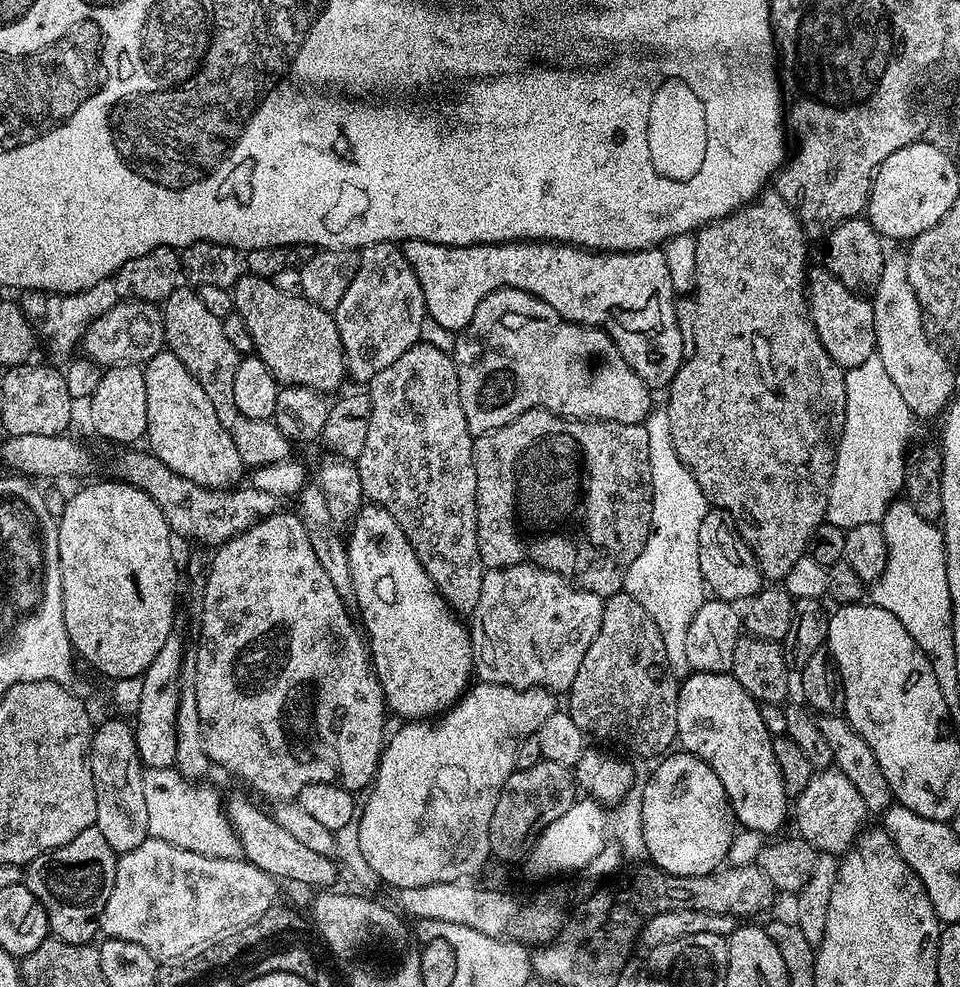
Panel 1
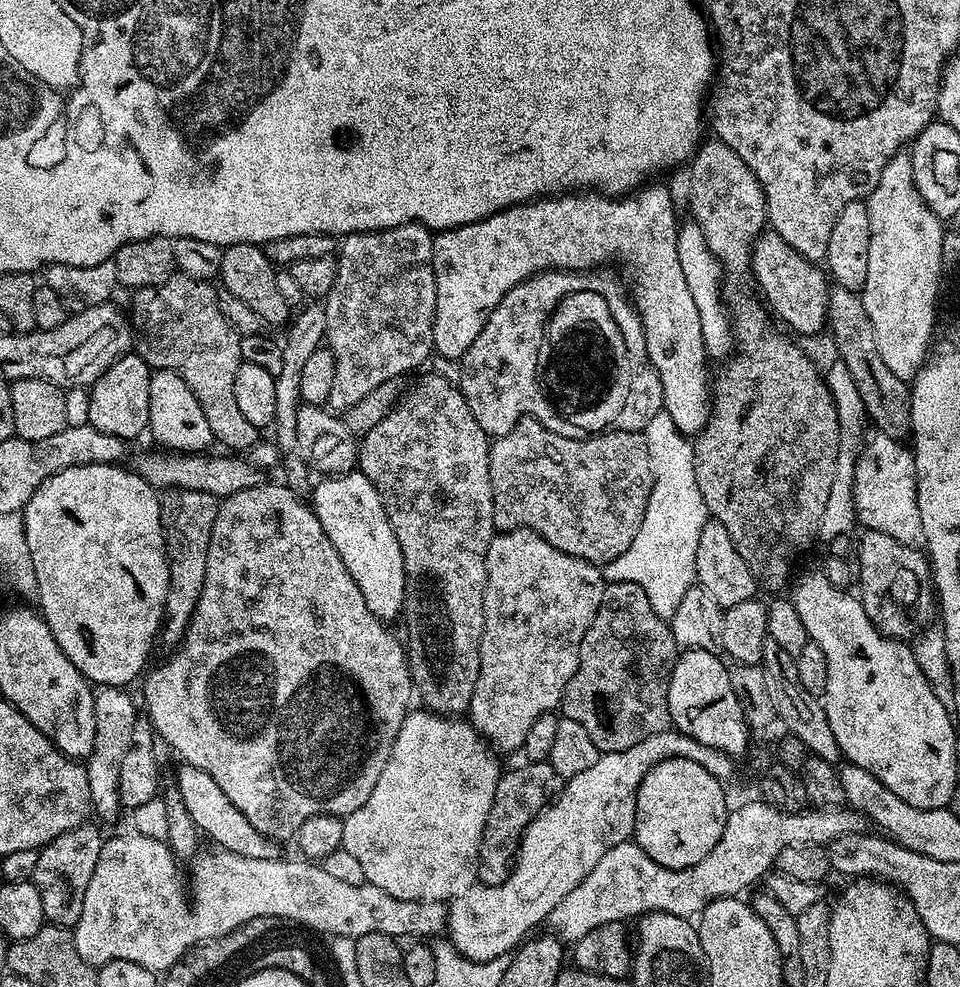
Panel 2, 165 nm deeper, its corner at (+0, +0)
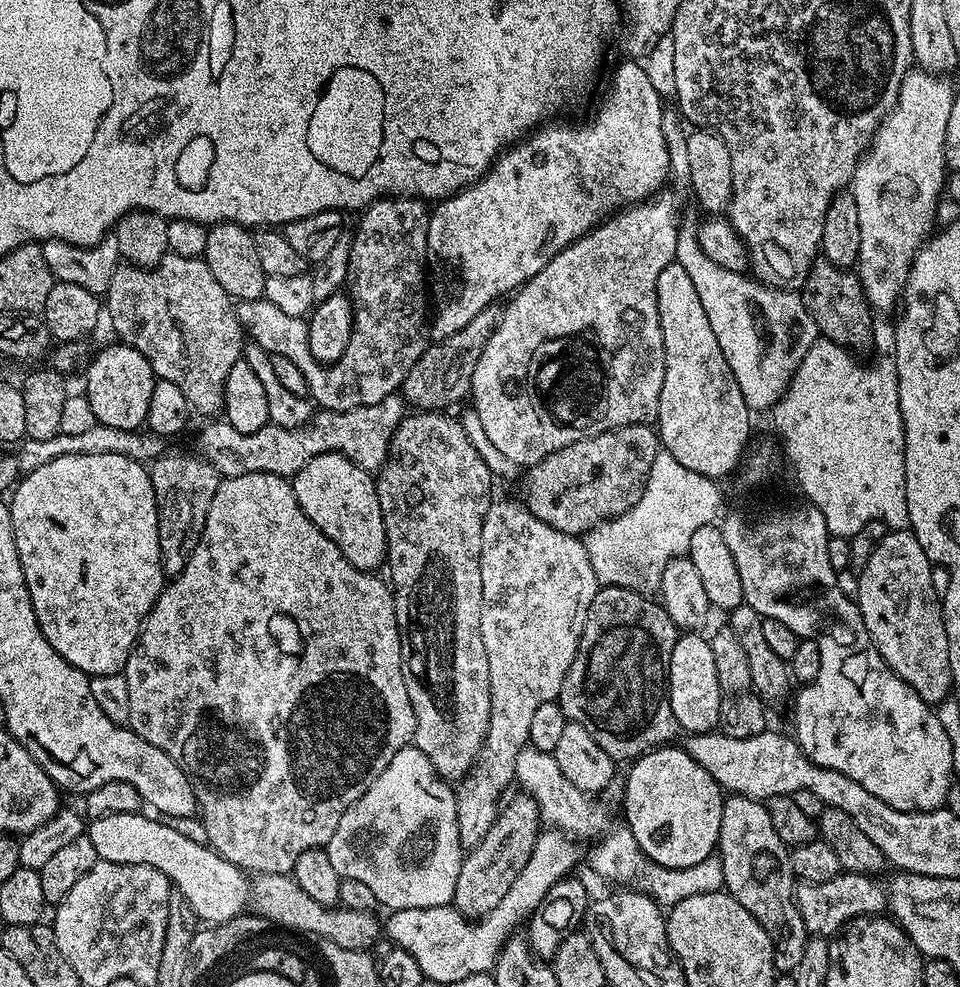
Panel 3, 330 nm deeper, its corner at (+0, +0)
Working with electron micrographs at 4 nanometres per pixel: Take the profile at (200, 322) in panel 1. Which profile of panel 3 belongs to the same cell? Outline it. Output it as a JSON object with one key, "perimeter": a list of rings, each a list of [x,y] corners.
{"perimeter":[[[169,254],[164,256],[162,262],[155,264],[153,268],[136,268],[130,263],[121,263],[120,267],[114,270],[114,278],[110,278],[110,286],[106,293],[106,316],[107,319],[108,316],[112,319],[112,328],[120,335],[117,336],[119,343],[129,344],[134,350],[138,350],[138,354],[146,357],[157,378],[166,382],[174,382],[174,386],[178,386],[178,390],[182,390],[189,409],[195,415],[197,412],[200,416],[208,416],[204,418],[216,418],[223,413],[226,378],[230,375],[234,362],[238,362],[242,358],[246,337],[236,317],[236,305],[232,297],[226,294],[226,290],[222,290],[222,286],[218,286],[218,278],[214,278],[214,274],[210,274],[210,266],[206,266],[206,262],[202,258],[182,258]]]}

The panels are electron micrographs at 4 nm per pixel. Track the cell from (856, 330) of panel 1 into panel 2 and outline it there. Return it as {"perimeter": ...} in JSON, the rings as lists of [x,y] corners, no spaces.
{"perimeter":[[[765,230],[752,244],[750,274],[756,278],[756,284],[764,295],[763,303],[777,321],[780,319],[782,323],[789,324],[794,331],[801,332],[801,337],[804,338],[815,337],[825,331],[828,323],[830,280],[819,263],[802,258],[798,250],[782,242],[777,232]]]}

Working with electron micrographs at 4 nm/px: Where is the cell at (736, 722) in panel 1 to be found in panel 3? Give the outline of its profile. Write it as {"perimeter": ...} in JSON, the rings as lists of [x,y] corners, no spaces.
{"perimeter":[[[684,632],[677,635],[674,642],[674,654],[670,654],[668,667],[668,697],[670,710],[685,733],[699,734],[715,732],[720,719],[720,701],[722,693],[718,686],[718,673],[714,666],[714,650],[700,632]]]}

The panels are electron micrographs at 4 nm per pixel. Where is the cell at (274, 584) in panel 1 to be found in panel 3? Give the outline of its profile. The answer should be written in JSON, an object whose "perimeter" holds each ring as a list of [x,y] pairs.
{"perimeter":[[[265,472],[229,476],[221,479],[218,490],[214,490],[214,502],[210,502],[210,510],[206,514],[206,526],[198,538],[198,546],[194,546],[194,554],[190,554],[190,558],[180,575],[165,583],[159,598],[148,611],[144,625],[140,627],[136,644],[132,647],[132,653],[124,664],[123,671],[130,693],[130,718],[127,727],[142,738],[146,738],[146,742],[150,742],[150,746],[158,746],[158,750],[170,754],[170,758],[174,758],[174,762],[178,762],[178,766],[187,774],[188,780],[192,783],[198,805],[198,820],[204,823],[204,832],[208,835],[207,843],[218,855],[226,858],[245,873],[288,874],[291,873],[294,862],[298,862],[302,850],[327,846],[330,838],[334,838],[334,830],[338,830],[338,822],[342,822],[342,814],[346,814],[346,810],[350,810],[350,806],[354,806],[354,802],[358,802],[358,798],[362,798],[362,794],[366,794],[366,790],[370,790],[370,786],[378,778],[378,774],[382,774],[382,770],[386,770],[386,766],[390,766],[394,754],[398,754],[398,750],[407,748],[413,743],[416,735],[416,715],[414,714],[414,706],[410,702],[410,694],[406,694],[406,682],[402,678],[400,627],[396,621],[394,592],[385,581],[384,585],[378,577],[379,575],[371,572],[357,570],[344,557],[342,550],[338,550],[338,546],[334,542],[330,542],[330,538],[326,538],[326,534],[322,534],[322,530],[318,530],[318,526],[314,526],[314,522],[310,522],[310,518],[306,518],[302,506],[298,506],[298,498],[294,494],[292,481],[289,477],[266,474]]]}

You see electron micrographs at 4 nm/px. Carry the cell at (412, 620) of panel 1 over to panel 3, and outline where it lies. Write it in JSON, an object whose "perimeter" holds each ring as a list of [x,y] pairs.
{"perimeter":[[[327,452],[318,454],[318,458],[310,458],[291,481],[298,506],[302,506],[306,518],[310,518],[310,522],[314,522],[314,526],[318,526],[318,530],[342,550],[344,557],[357,570],[375,573],[376,567],[385,563],[388,555],[386,526],[373,473],[359,468],[341,452]]]}

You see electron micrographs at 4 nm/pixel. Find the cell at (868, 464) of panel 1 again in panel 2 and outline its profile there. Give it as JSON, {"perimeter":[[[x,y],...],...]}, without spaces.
{"perimeter":[[[840,359],[834,362],[824,372],[824,377],[828,389],[831,391],[831,396],[835,400],[835,408],[838,410],[838,422],[840,423],[840,453],[836,463],[834,483],[830,486],[830,498],[826,502],[826,510],[822,513],[822,522],[820,523],[819,539],[827,542],[830,538],[838,538],[838,534],[843,532],[851,533],[853,531],[852,524],[854,528],[857,523],[856,507],[852,501],[852,483],[854,482],[854,470],[856,469],[854,450],[861,447],[862,437],[865,435],[866,413],[864,404],[861,402],[861,396],[854,386],[854,380],[850,377],[850,372],[846,370],[844,362]]]}

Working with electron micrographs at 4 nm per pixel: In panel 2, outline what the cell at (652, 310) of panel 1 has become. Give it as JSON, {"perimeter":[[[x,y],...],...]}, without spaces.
{"perimeter":[[[667,183],[647,184],[637,188],[634,195],[619,198],[606,196],[603,192],[573,190],[563,198],[529,200],[527,204],[515,204],[513,208],[473,224],[436,232],[432,242],[436,279],[436,312],[432,327],[435,355],[452,362],[461,360],[470,342],[474,342],[482,326],[486,326],[486,318],[496,309],[498,302],[502,302],[505,294],[522,281],[542,272],[587,272],[608,266],[611,260],[625,260],[628,264],[636,264],[632,280],[636,283],[636,304],[640,307],[640,324],[644,327],[642,342],[648,351],[648,361],[662,382],[664,408],[670,418],[674,418],[674,426],[678,426],[680,432],[701,432],[710,415],[710,357],[703,342],[698,309],[679,265],[678,209],[671,202]]]}

